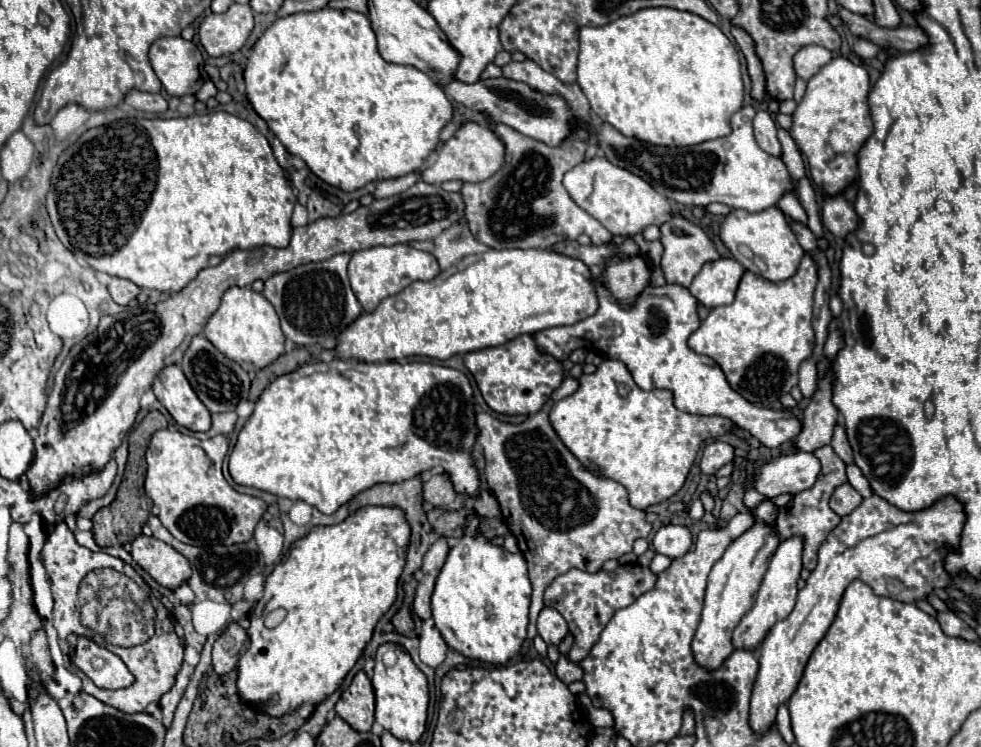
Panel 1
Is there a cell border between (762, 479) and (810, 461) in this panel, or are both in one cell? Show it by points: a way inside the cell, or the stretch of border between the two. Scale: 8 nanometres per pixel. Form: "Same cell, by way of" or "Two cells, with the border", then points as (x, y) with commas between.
Same cell, by way of (785, 462)

